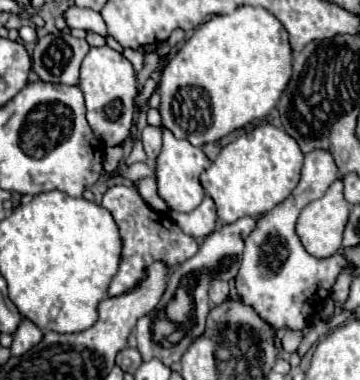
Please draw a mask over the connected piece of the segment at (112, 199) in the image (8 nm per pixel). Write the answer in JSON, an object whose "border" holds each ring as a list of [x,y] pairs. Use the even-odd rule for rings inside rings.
{"border":[[[110,186],[102,198],[102,206],[112,214],[114,222],[120,230],[120,238],[122,238],[120,268],[110,282],[110,288],[108,288],[110,296],[118,296],[118,294],[130,290],[132,286],[136,286],[136,282],[140,282],[140,278],[144,278],[144,268],[150,266],[154,260],[164,260],[164,262],[168,262],[168,266],[176,266],[176,264],[188,260],[190,256],[194,256],[198,250],[198,242],[192,236],[186,236],[176,224],[170,222],[170,218],[152,210],[142,200],[142,196],[138,194],[138,190],[134,186],[132,188]]]}

